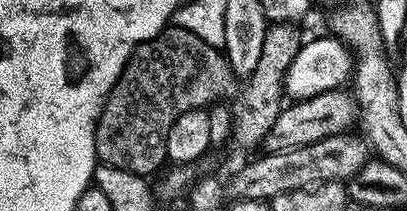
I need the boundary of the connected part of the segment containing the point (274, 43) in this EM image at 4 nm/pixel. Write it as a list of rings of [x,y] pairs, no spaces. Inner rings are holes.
[[[274,23],[265,33],[263,41],[263,53],[259,53],[259,65],[255,65],[255,69],[244,80],[245,83],[241,87],[241,92],[237,95],[237,100],[231,103],[233,129],[232,142],[238,143],[241,147],[257,147],[260,148],[264,144],[265,139],[272,133],[273,127],[276,125],[276,118],[279,117],[283,108],[283,102],[286,98],[285,78],[287,77],[287,69],[291,69],[291,61],[295,61],[295,57],[299,53],[303,36],[297,32],[296,26],[287,23]]]

